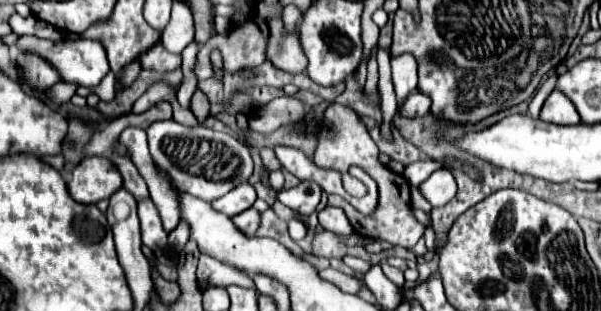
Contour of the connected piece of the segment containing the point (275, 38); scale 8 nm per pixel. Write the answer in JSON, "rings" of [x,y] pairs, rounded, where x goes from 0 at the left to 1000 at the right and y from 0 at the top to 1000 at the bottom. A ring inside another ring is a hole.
{"rings":[[[468,64],[451,71],[444,193],[451,193],[458,212],[464,212],[468,225],[484,232],[484,238],[504,232],[511,212],[511,186],[498,148],[494,109],[471,116],[471,71]]]}

